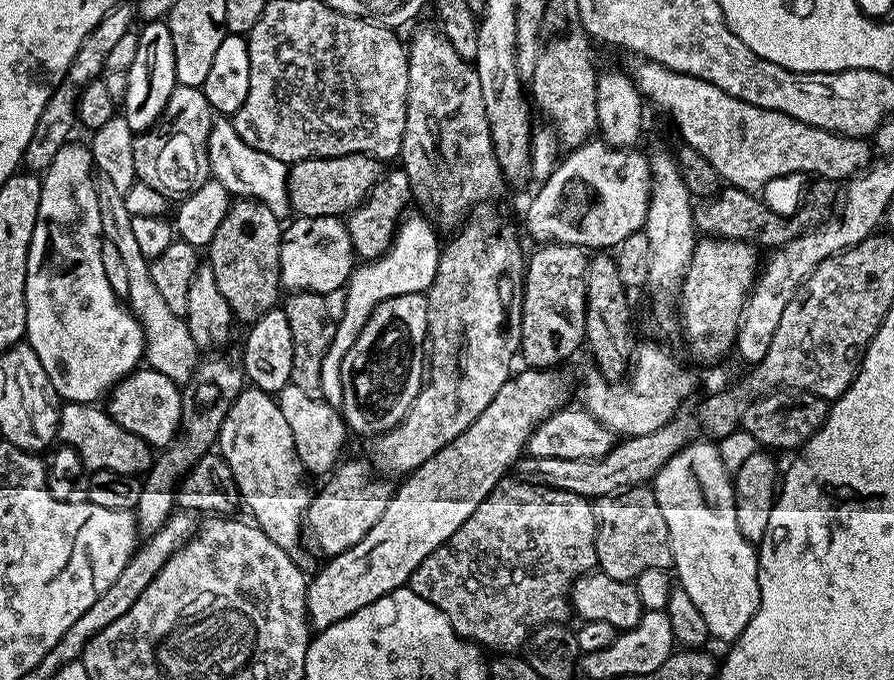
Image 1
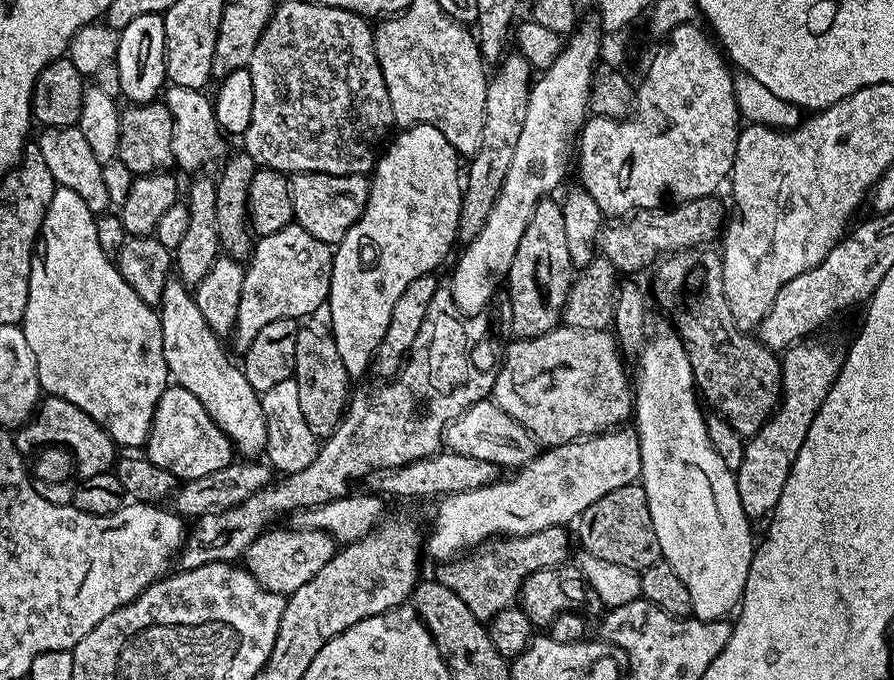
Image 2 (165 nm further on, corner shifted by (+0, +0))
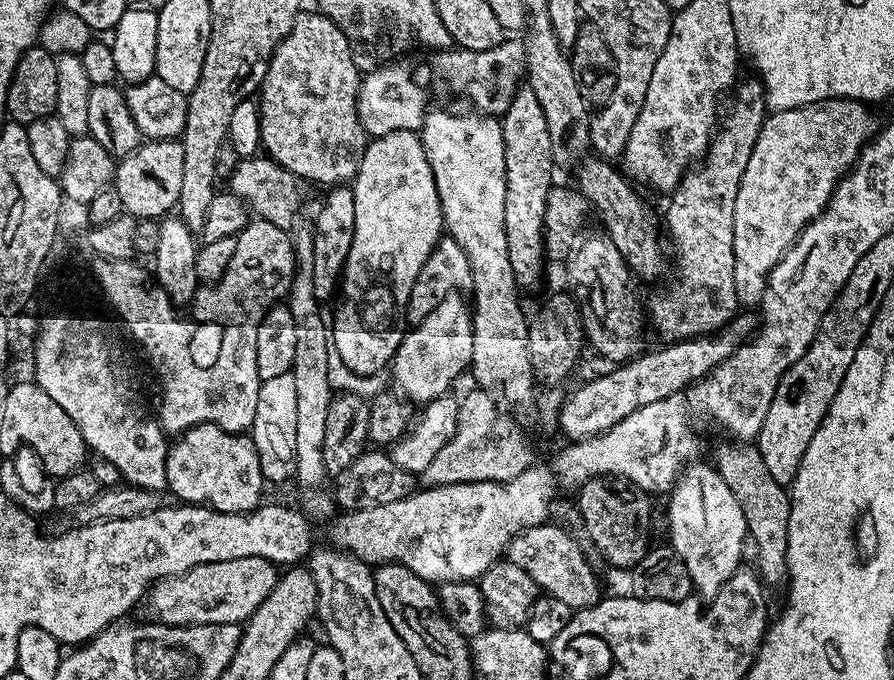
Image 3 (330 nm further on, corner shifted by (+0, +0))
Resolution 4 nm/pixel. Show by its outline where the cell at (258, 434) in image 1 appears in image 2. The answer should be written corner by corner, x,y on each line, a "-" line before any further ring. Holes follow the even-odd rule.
178,278
168,279
166,290
162,290
162,302
158,305
158,311
162,322
162,354
166,358
169,377
179,387
190,390
190,394
194,394
198,402
206,406
206,414
214,418
214,422
224,431
233,449
239,455
240,452
244,455
241,457
259,457
266,446
266,418
260,405
261,393
256,392
254,386
250,386
250,382
246,382
243,367
237,361
235,364
234,361
228,360
227,350
220,345
223,344
221,337
216,336
214,330
210,330
210,326
206,326
206,318
202,318
198,310
193,289

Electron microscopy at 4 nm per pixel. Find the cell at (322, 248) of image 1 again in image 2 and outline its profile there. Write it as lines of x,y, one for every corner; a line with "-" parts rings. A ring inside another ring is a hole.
295,222
278,230
278,234
261,236
255,241
244,269
242,302
238,302
234,333
237,353
243,354
248,349
266,322
296,320
327,305
332,254
329,244
318,242
314,234
306,234

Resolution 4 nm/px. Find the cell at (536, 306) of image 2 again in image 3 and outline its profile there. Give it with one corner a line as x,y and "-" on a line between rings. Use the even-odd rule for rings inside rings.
517,87
510,106
500,120
500,129
506,158
506,246
510,246
510,266
514,266
516,283
527,290
539,282
546,265
544,215
548,192
554,186
554,165
545,111
530,87

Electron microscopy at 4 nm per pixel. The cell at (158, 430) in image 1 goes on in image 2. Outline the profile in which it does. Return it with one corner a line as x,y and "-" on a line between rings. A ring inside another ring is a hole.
170,386
162,398
158,398
148,435
146,457
155,466
176,476
177,481
183,482
202,478
202,474
214,474
214,470
222,470
222,466
233,463
234,449
214,418
206,414
206,406
202,406
190,390

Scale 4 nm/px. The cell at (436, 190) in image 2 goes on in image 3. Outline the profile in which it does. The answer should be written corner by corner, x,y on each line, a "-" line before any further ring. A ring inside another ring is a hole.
394,130
394,134
377,136
369,139
368,146
364,150
364,157
360,163
360,169
356,172
355,180
350,184
354,194
354,242
350,242
350,254
346,258
344,275
342,277
342,295
339,297
340,309
336,312
336,321
330,324
330,344
335,355
346,362
350,371
356,372
360,376
374,376
384,371
391,365
398,346
404,340
404,334
409,327
408,323
408,303
410,302
410,290
414,290
414,282
430,254
434,250
436,243
442,239
445,231
444,219
442,218
442,206
438,202
438,186
434,182
434,174
430,170
430,162
426,156
423,139
417,133
410,130

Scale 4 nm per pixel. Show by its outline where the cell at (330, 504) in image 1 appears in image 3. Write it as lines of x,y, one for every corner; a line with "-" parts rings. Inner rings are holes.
261,556
210,562
194,566
189,572
156,581
148,590
146,605
152,611
151,619
161,624
243,625
274,590
277,579
277,565

